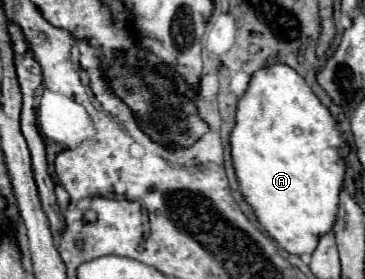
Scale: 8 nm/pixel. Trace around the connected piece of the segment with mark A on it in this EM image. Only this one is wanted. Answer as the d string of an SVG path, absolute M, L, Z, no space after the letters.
M276 63L252 75L246 93L238 101L230 147L242 197L264 231L292 255L312 253L318 239L328 233L336 221L338 195L344 181L344 151L348 151L348 145L330 111L318 101L308 83L292 67Z

